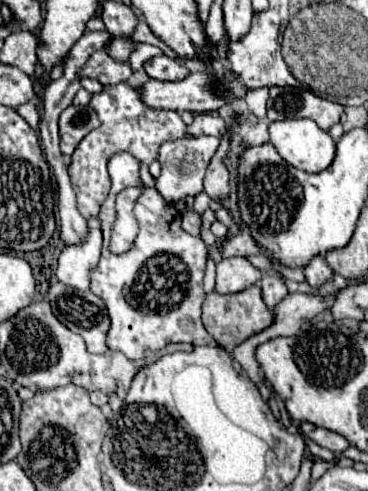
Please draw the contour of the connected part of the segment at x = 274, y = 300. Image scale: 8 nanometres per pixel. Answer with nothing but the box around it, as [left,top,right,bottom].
[260,274,286,308]

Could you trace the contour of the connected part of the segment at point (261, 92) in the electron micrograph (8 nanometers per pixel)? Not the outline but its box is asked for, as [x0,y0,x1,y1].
[246,88,268,118]

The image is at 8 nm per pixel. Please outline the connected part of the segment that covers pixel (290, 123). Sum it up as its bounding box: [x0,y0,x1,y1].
[270,118,336,172]

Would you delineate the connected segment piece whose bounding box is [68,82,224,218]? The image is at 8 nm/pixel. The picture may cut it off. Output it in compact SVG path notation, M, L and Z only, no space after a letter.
M124 82L114 84L114 86L104 86L102 92L92 94L90 108L96 110L102 126L92 130L82 138L82 142L76 146L72 154L72 164L68 166L70 176L72 176L72 186L78 198L78 210L84 218L98 216L100 204L106 200L110 192L110 180L108 180L108 170L106 162L110 160L110 154L116 152L132 152L140 160L140 176L144 186L154 186L154 178L148 172L148 166L158 158L158 148L166 140L176 140L186 136L199 137L212 135L219 137L224 130L224 120L220 118L216 111L196 114L192 124L186 126L180 118L178 112L172 110L154 110L142 102L140 90L132 88Z

